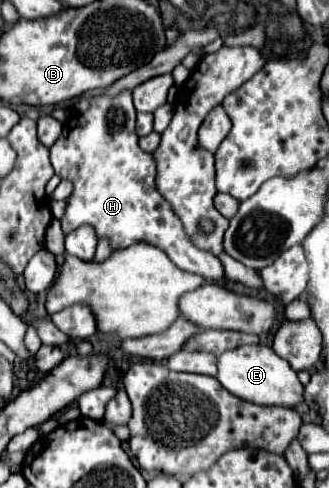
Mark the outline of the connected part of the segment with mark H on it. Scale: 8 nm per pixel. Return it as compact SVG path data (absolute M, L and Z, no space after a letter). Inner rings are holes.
M120 92L116 100L94 98L86 112L72 116L64 124L62 136L50 148L54 172L74 186L72 194L66 198L66 212L60 220L64 234L88 224L96 230L98 238L110 242L112 252L124 250L136 242L148 242L162 248L180 270L200 274L208 282L220 280L224 268L218 256L200 250L190 240L180 218L176 218L176 212L156 188L154 156L138 146L132 94Z

